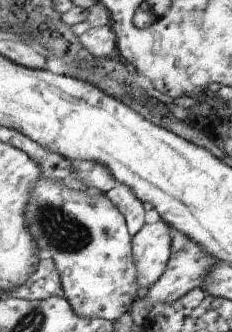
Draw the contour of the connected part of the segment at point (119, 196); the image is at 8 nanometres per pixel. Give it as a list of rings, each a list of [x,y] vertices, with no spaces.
[[[118,183],[113,189],[107,193],[107,197],[116,203],[121,213],[125,214],[128,228],[131,230],[132,235],[137,235],[145,223],[145,210],[147,205],[137,197],[135,191],[127,185]]]

